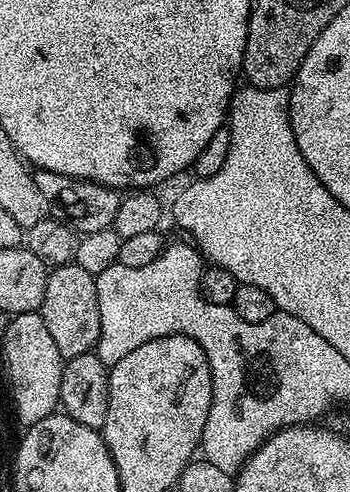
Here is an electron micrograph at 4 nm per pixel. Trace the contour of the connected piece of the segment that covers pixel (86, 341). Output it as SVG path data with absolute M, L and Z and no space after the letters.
M72 262L52 267L47 273L45 298L38 311L64 361L77 358L77 354L92 351L101 334L101 306L97 306L95 276Z

